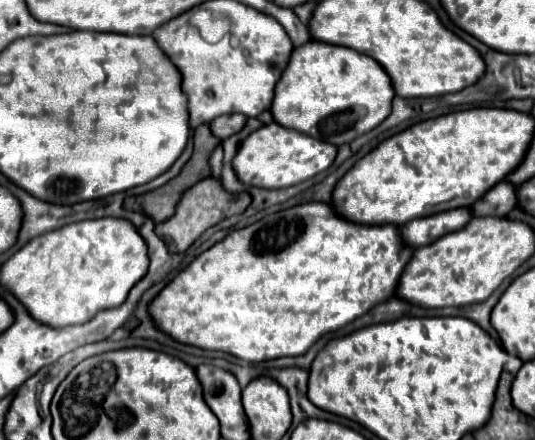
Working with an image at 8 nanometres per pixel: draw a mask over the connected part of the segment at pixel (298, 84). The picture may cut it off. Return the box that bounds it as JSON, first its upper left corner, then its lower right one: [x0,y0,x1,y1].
[271,40,393,146]

